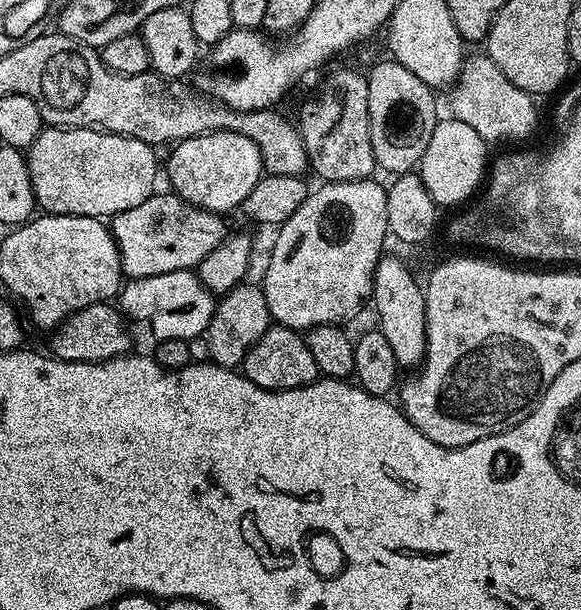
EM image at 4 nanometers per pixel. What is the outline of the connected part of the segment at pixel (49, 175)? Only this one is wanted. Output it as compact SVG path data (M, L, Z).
M47 126L25 152L37 206L51 215L91 215L94 219L124 213L155 194L158 159L154 151L151 144L128 139L125 135L114 135L111 131L100 131L93 127Z

